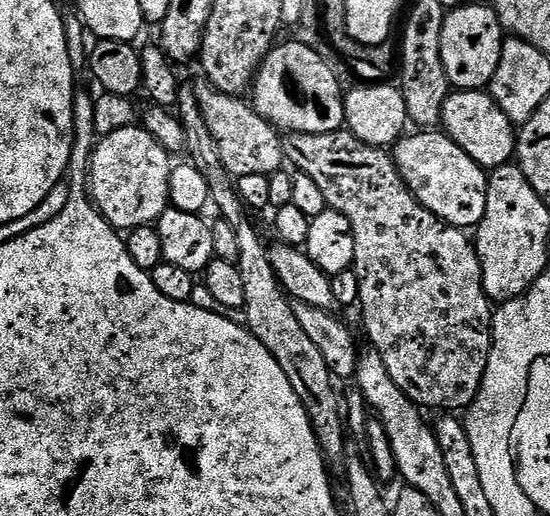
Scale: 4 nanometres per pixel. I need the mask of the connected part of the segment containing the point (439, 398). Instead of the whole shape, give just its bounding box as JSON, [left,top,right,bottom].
[287,130,495,410]

